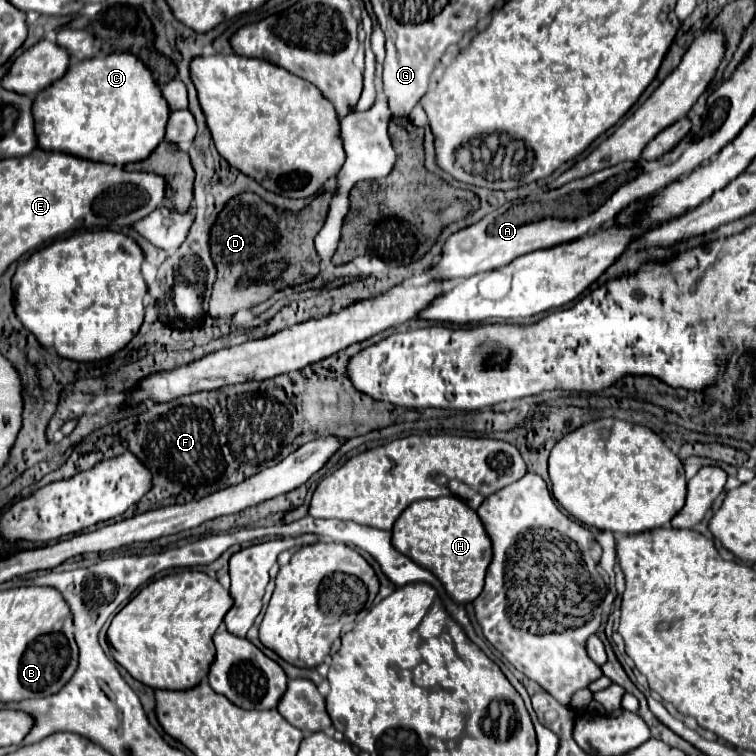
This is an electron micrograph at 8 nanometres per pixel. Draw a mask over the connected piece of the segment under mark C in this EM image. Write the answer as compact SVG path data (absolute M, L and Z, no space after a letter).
M109 54L105 58L89 58L67 68L65 76L33 98L33 120L37 148L47 152L65 152L77 158L103 164L129 164L145 160L165 136L169 106L165 104L149 68L133 54Z

